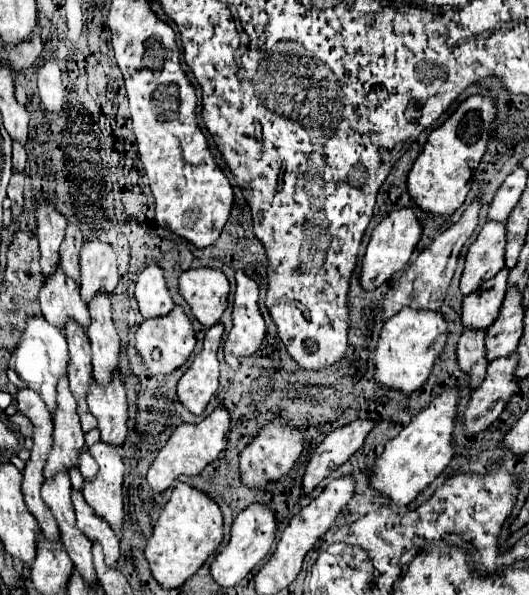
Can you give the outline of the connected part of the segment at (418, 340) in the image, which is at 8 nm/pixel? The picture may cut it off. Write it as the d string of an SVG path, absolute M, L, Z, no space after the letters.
M403 307L403 311L389 317L383 325L375 353L375 379L403 393L417 391L429 379L435 361L445 349L447 337L449 329L441 311L413 311Z

